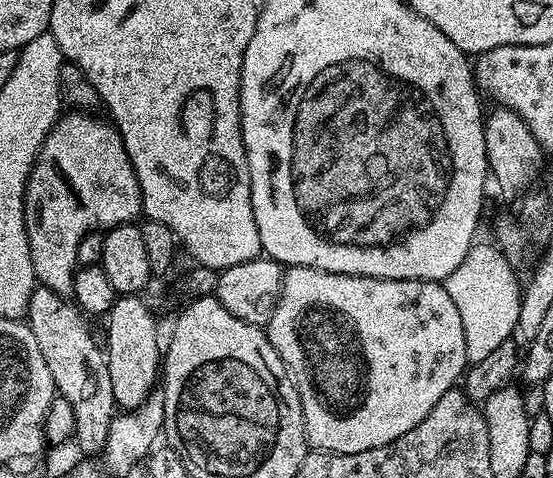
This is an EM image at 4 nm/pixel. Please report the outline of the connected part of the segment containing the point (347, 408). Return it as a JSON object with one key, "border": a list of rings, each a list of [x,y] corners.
{"border":[[[289,266],[282,271],[279,303],[275,305],[265,333],[286,364],[287,371],[294,378],[296,388],[299,389],[308,447],[325,450],[329,454],[365,452],[381,448],[397,440],[397,436],[405,436],[409,428],[417,428],[417,424],[421,424],[421,420],[429,416],[433,404],[437,404],[437,400],[441,400],[445,392],[456,389],[457,383],[464,377],[469,366],[465,352],[465,328],[461,328],[461,316],[457,313],[457,307],[453,305],[453,299],[449,297],[446,285],[437,282],[422,282],[408,278],[367,278],[364,274],[334,274],[328,270],[308,266]]]}

